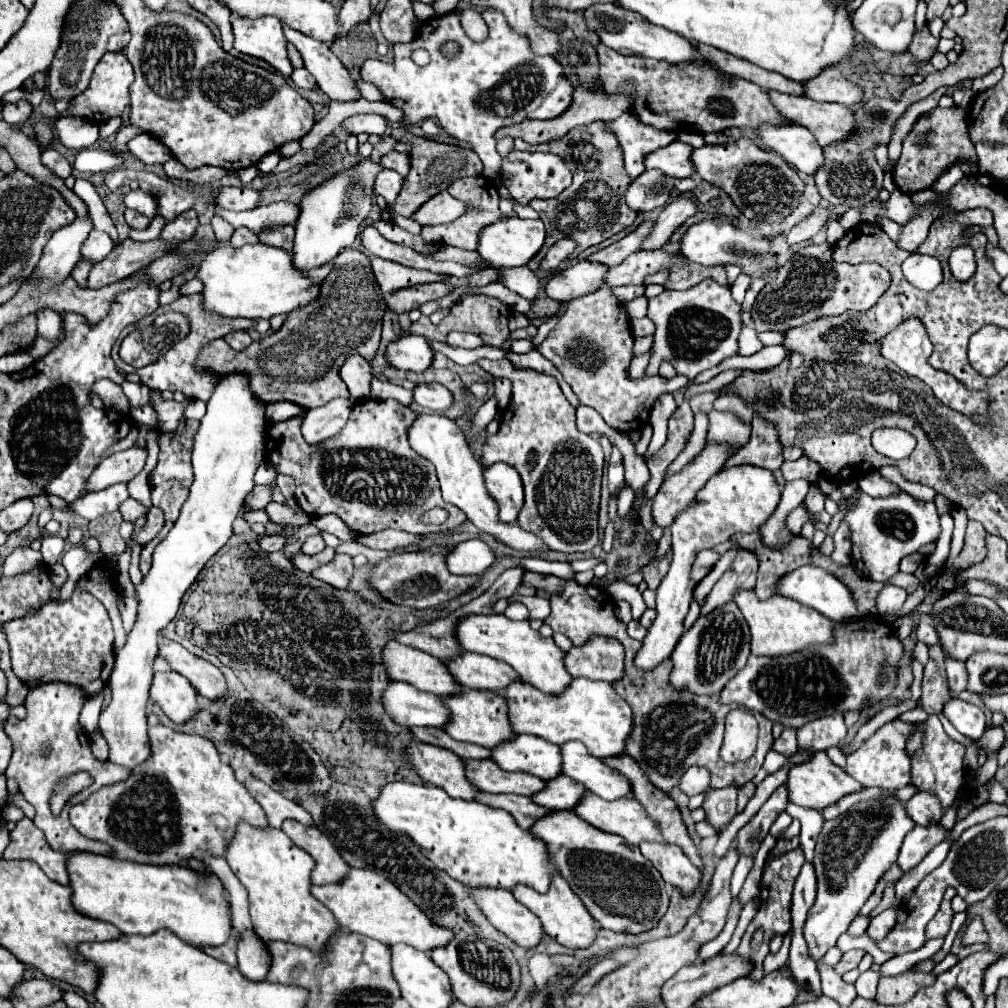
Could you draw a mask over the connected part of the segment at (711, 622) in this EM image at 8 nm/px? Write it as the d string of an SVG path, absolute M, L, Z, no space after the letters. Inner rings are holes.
M724 603L714 611L710 611L710 615L700 615L694 627L690 627L690 631L682 635L672 653L674 669L670 681L676 689L690 689L690 691L696 689L696 693L702 695L714 695L720 693L722 687L726 687L726 683L746 665L748 655L750 655L748 625L734 603Z

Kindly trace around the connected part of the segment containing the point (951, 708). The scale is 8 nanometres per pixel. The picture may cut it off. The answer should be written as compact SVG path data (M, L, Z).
M950 699L944 705L944 715L958 729L958 733L962 733L964 737L968 737L972 741L978 741L982 737L982 733L986 731L984 711L962 699Z

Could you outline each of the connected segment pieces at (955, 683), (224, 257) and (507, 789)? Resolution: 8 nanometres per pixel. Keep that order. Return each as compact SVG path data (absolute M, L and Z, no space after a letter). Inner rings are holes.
M946 659L946 675L948 675L950 697L956 697L960 691L966 689L966 667L962 661Z
M264 243L244 245L234 249L220 245L216 251L206 255L198 269L198 279L204 287L204 309L224 317L248 317L248 319L270 319L274 315L290 313L300 305L308 305L318 299L322 283L312 281L304 271L292 265L292 255L284 249L276 249Z
M492 759L468 761L466 775L478 789L486 793L514 793L532 797L546 787L546 783L534 775L502 771Z

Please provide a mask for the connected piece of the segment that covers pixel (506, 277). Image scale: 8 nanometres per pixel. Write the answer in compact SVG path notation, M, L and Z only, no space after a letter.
M498 267L498 281L528 301L536 299L540 293L540 283L528 267Z

